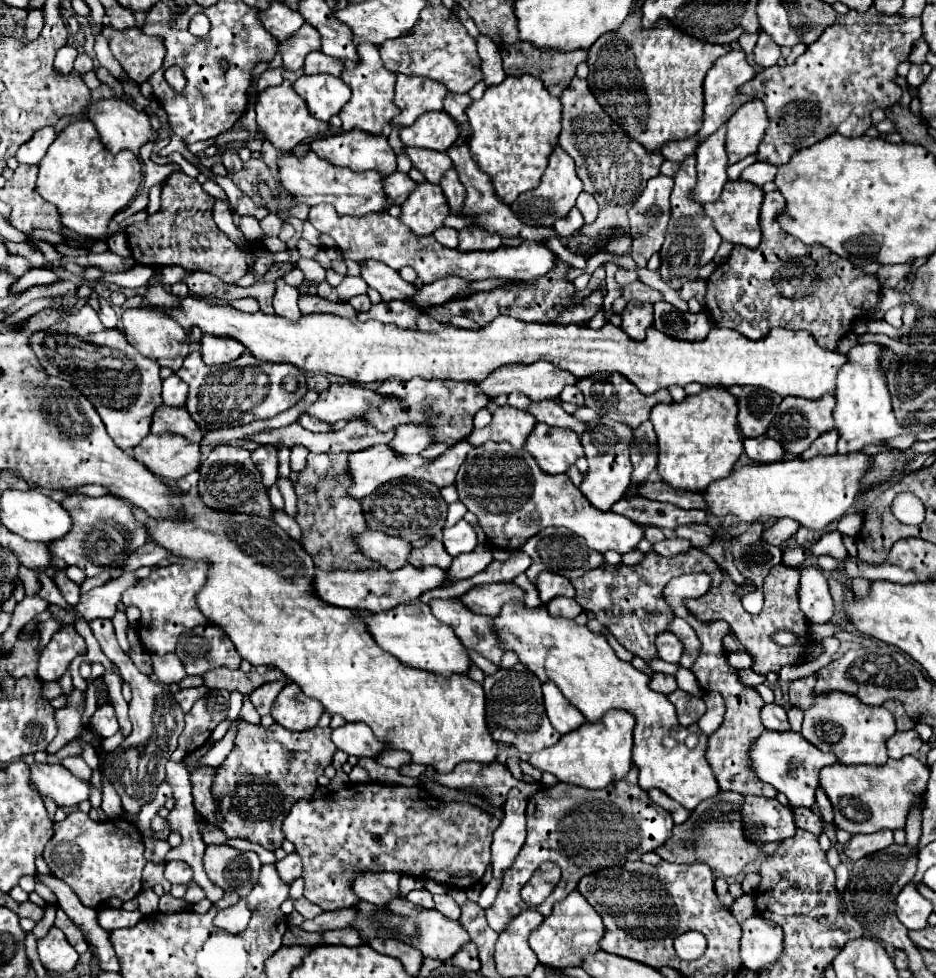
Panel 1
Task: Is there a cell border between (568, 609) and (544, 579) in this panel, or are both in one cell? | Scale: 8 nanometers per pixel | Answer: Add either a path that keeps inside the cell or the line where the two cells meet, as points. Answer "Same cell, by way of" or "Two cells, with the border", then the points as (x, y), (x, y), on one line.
Two cells, with the border (545, 605), (546, 603), (548, 603), (548, 601), (553, 600), (554, 597), (564, 596), (574, 598)

